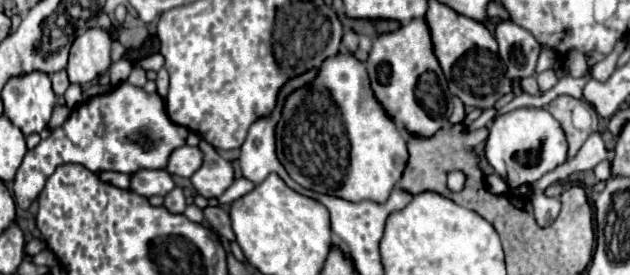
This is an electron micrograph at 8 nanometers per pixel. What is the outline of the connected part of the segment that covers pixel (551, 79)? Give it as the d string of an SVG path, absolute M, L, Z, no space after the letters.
M544 71L544 73L536 75L536 81L538 81L540 91L548 91L548 89L552 89L558 83L558 77L556 77L554 71Z

